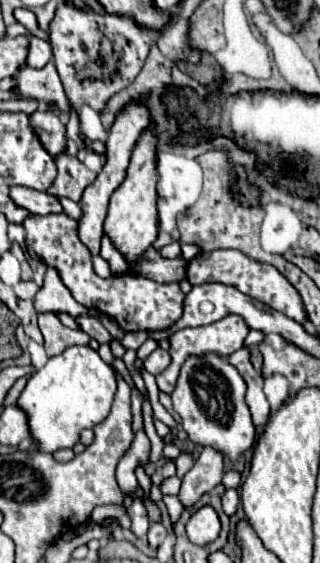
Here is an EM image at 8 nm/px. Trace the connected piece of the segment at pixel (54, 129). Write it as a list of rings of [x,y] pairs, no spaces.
[[[37,110],[29,118],[33,122],[33,130],[37,130],[37,136],[41,138],[41,144],[45,146],[45,150],[49,150],[49,154],[57,156],[65,152],[65,124],[55,112]]]

